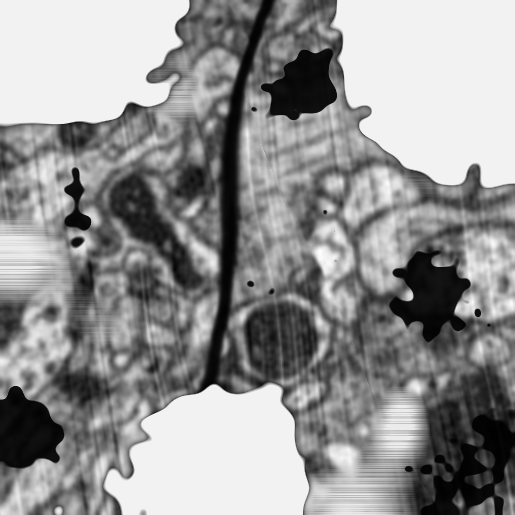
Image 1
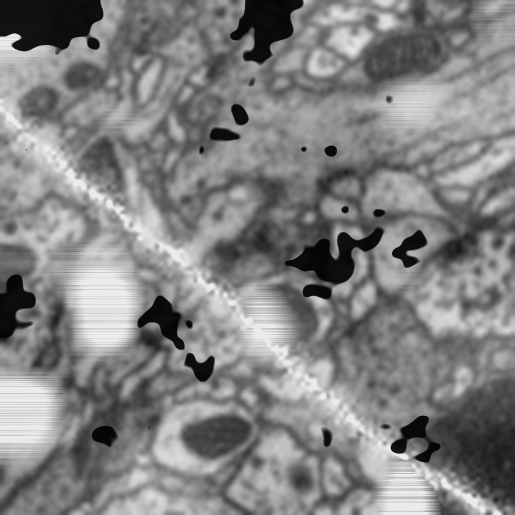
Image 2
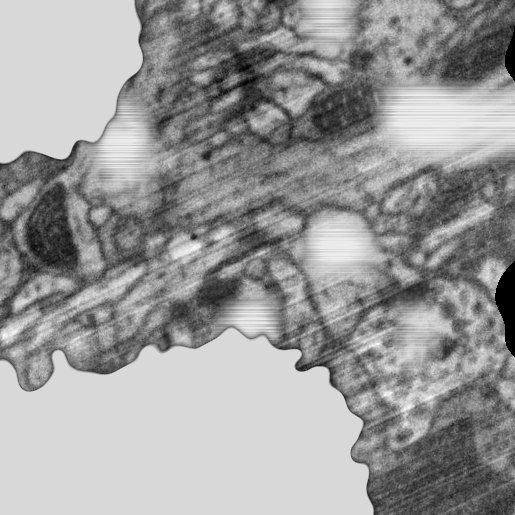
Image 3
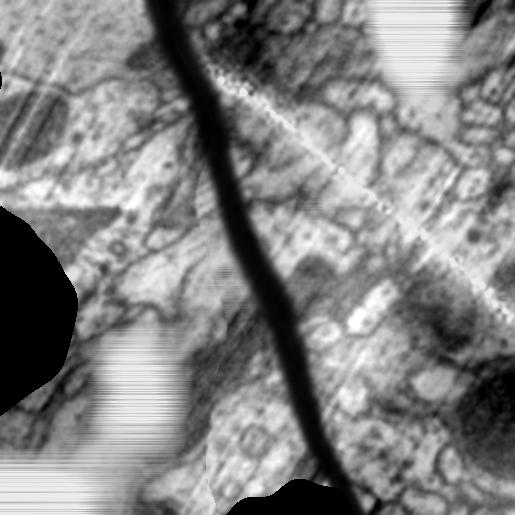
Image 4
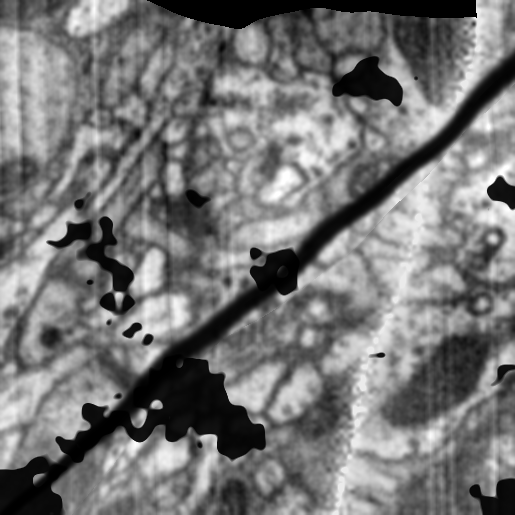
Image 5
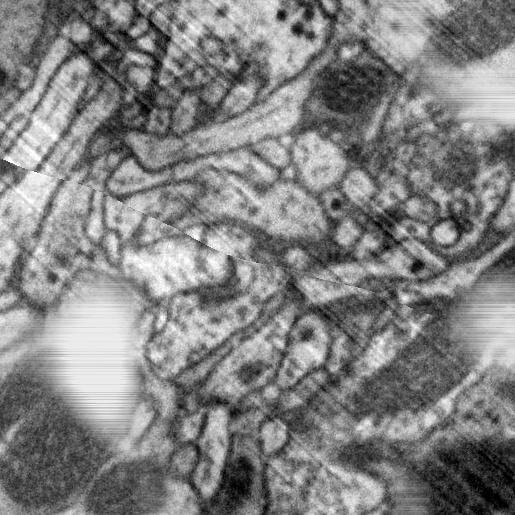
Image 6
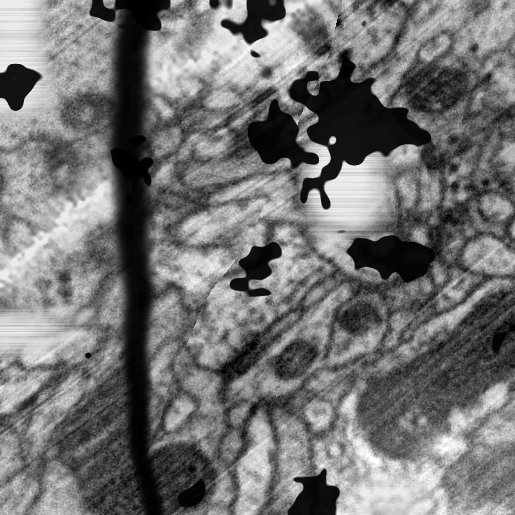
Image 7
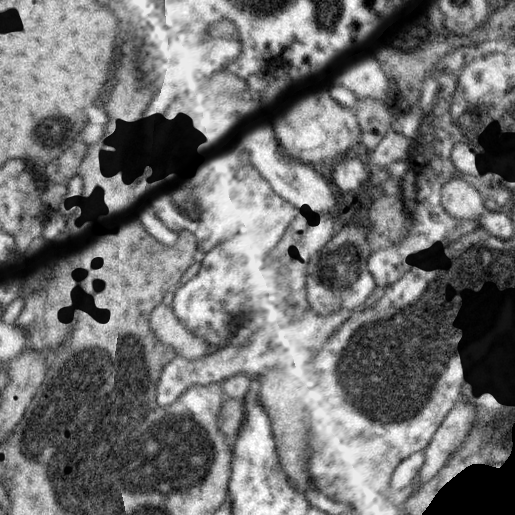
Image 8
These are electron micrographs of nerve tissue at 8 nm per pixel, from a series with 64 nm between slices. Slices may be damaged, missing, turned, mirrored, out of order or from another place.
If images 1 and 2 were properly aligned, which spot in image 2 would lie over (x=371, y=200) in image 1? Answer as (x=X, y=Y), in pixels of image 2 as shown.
(x=389, y=212)

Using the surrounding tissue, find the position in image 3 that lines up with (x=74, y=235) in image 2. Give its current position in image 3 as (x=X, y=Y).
(x=9, y=281)

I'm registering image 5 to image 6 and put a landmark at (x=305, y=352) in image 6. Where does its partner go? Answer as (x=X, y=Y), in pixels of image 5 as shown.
(x=303, y=385)

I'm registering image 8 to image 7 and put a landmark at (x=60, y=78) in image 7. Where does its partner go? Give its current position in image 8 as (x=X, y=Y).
(x=32, y=99)

